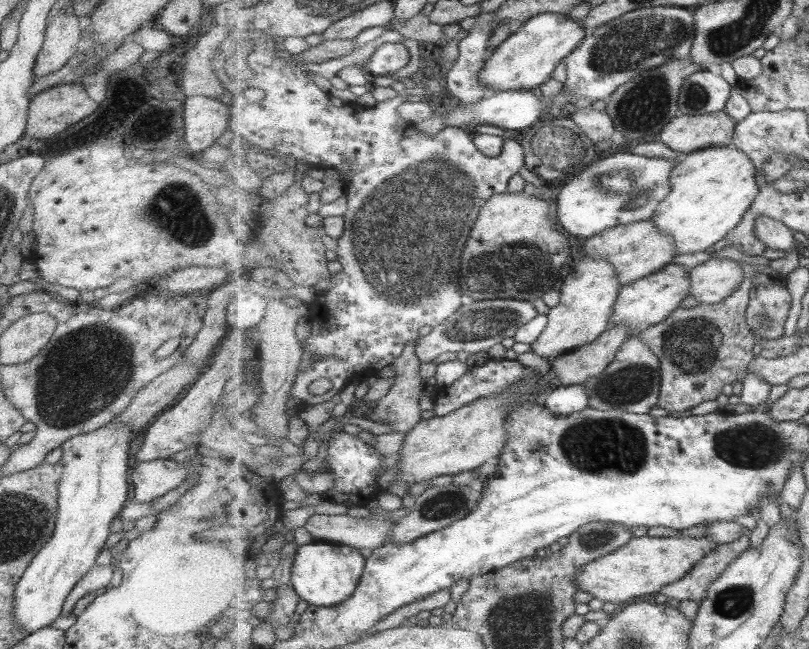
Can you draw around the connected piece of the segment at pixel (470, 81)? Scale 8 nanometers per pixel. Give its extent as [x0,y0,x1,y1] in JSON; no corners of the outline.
[446,11,497,104]

